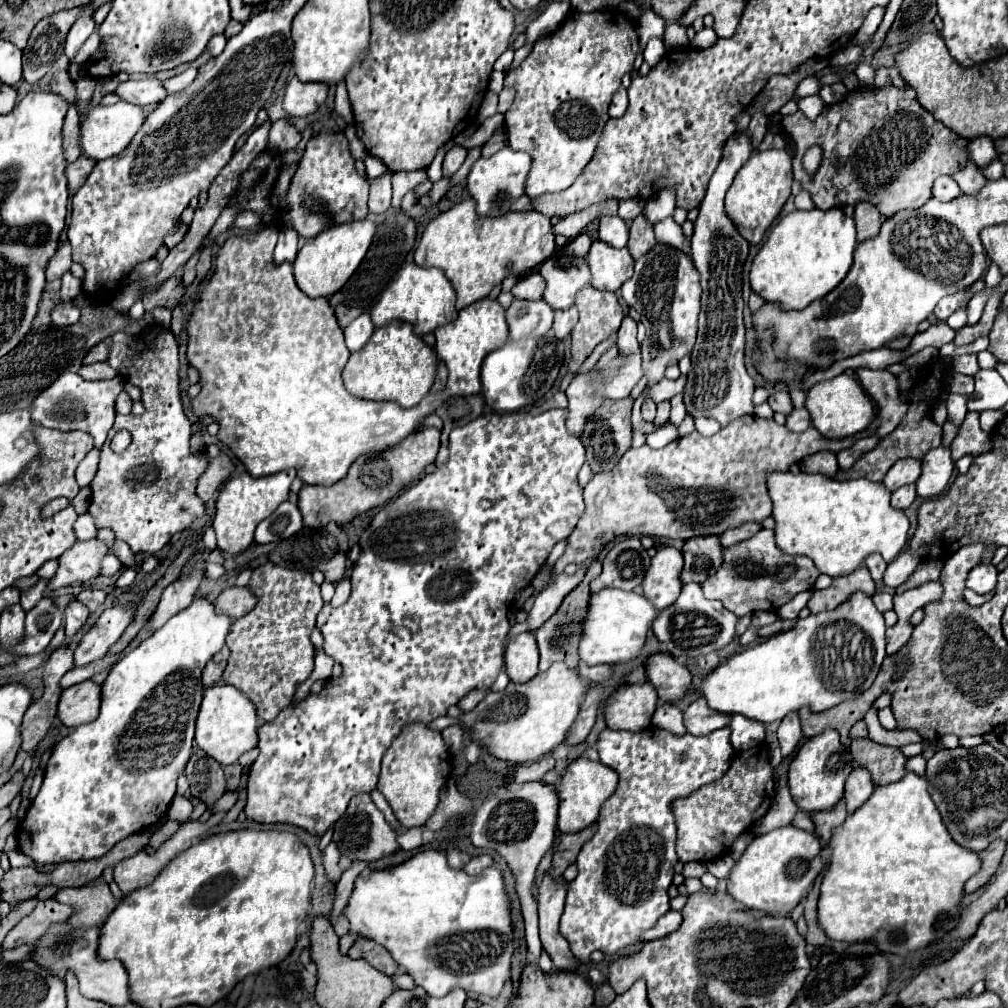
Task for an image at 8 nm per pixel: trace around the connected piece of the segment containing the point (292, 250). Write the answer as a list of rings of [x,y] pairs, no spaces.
[[[291,225],[279,227],[279,241],[275,247],[275,263],[293,261],[297,257],[297,231]]]

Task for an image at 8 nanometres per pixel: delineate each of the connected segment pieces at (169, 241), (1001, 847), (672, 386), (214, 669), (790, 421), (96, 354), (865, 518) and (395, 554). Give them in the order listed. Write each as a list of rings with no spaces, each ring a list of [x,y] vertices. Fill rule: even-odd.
[[[179,223],[173,230],[173,232],[169,232],[164,236],[164,244],[168,248],[175,247],[183,240],[183,237],[185,236],[187,229],[188,225],[186,226],[184,223]]]
[[[993,841],[993,845],[989,845],[989,849],[981,851],[979,853],[979,859],[981,859],[981,869],[979,873],[975,873],[963,887],[965,893],[973,893],[977,891],[979,887],[983,887],[991,877],[993,873],[999,869],[999,863],[1001,863],[1001,857],[1005,853],[1005,841]]]
[[[681,375],[677,381],[667,381],[665,377],[661,381],[657,381],[651,389],[649,389],[649,397],[655,401],[655,403],[661,403],[661,401],[669,401],[671,397],[675,397],[677,393],[681,393],[685,387],[685,377]]]
[[[209,661],[209,663],[205,665],[203,675],[201,675],[201,681],[203,681],[203,685],[205,685],[205,687],[215,685],[215,683],[221,683],[221,675],[223,675],[225,663],[227,663],[227,661],[219,661],[219,663]]]
[[[793,409],[789,415],[787,415],[787,423],[785,423],[791,431],[795,433],[801,433],[805,431],[807,427],[811,427],[811,417],[809,417],[809,411],[807,409]]]
[[[105,339],[105,341],[97,343],[97,345],[85,355],[83,365],[91,365],[91,363],[99,363],[99,361],[107,361],[109,349],[111,349],[111,339]]]
[[[773,471],[767,475],[767,489],[771,491],[773,501],[773,519],[775,519],[775,543],[781,551],[789,555],[807,555],[813,559],[815,567],[831,577],[847,575],[863,565],[869,553],[881,553],[885,561],[893,561],[909,541],[909,519],[903,511],[897,511],[889,505],[889,491],[881,483],[871,483],[865,479],[835,481],[825,475],[811,473],[791,473],[791,471]]]
[[[551,409],[541,415],[530,415],[526,411],[513,413],[487,413],[477,417],[475,421],[455,427],[449,435],[449,461],[443,467],[437,467],[433,473],[419,479],[415,485],[405,489],[397,499],[387,503],[373,519],[371,525],[359,535],[361,555],[353,567],[351,575],[351,595],[347,603],[335,607],[321,627],[323,633],[323,649],[329,657],[343,665],[343,673],[339,679],[329,679],[323,685],[321,693],[309,693],[305,699],[293,699],[289,707],[285,707],[275,721],[263,723],[257,731],[259,735],[259,757],[249,767],[249,785],[247,785],[247,805],[245,815],[257,823],[289,823],[297,825],[317,837],[323,837],[329,827],[345,813],[347,803],[357,793],[371,793],[377,787],[381,757],[389,749],[397,731],[401,731],[409,723],[431,723],[433,719],[447,715],[451,705],[457,705],[469,691],[473,689],[489,689],[499,671],[503,669],[503,639],[509,633],[507,607],[515,599],[517,591],[531,585],[537,571],[545,565],[551,549],[561,539],[567,539],[581,519],[583,505],[583,489],[577,483],[577,473],[585,463],[585,447],[573,437],[567,427],[567,409]]]

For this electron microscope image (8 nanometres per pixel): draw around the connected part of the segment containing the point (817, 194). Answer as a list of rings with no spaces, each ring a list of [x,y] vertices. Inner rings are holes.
[[[889,85],[885,89],[859,87],[851,91],[843,101],[825,105],[815,121],[809,121],[801,111],[797,111],[795,115],[783,117],[783,127],[797,145],[797,153],[793,159],[793,175],[803,185],[803,189],[811,193],[817,209],[857,205],[859,201],[873,203],[879,209],[879,213],[885,217],[901,209],[917,209],[925,201],[931,199],[931,187],[939,175],[951,175],[969,163],[969,157],[965,151],[967,139],[959,137],[957,133],[947,129],[943,123],[939,123],[929,111],[925,111],[915,99],[913,89],[899,91],[895,85]],[[841,143],[849,145],[851,149],[849,155],[835,153],[837,145]],[[813,145],[821,147],[823,159],[821,159],[819,169],[813,175],[809,175],[803,169],[803,155]]]

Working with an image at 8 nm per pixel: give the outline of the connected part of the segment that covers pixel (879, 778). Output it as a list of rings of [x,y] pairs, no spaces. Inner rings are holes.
[[[863,739],[861,751],[855,751],[855,755],[859,759],[859,765],[871,773],[875,785],[893,783],[905,775],[907,757],[903,757],[897,747],[885,747]]]

